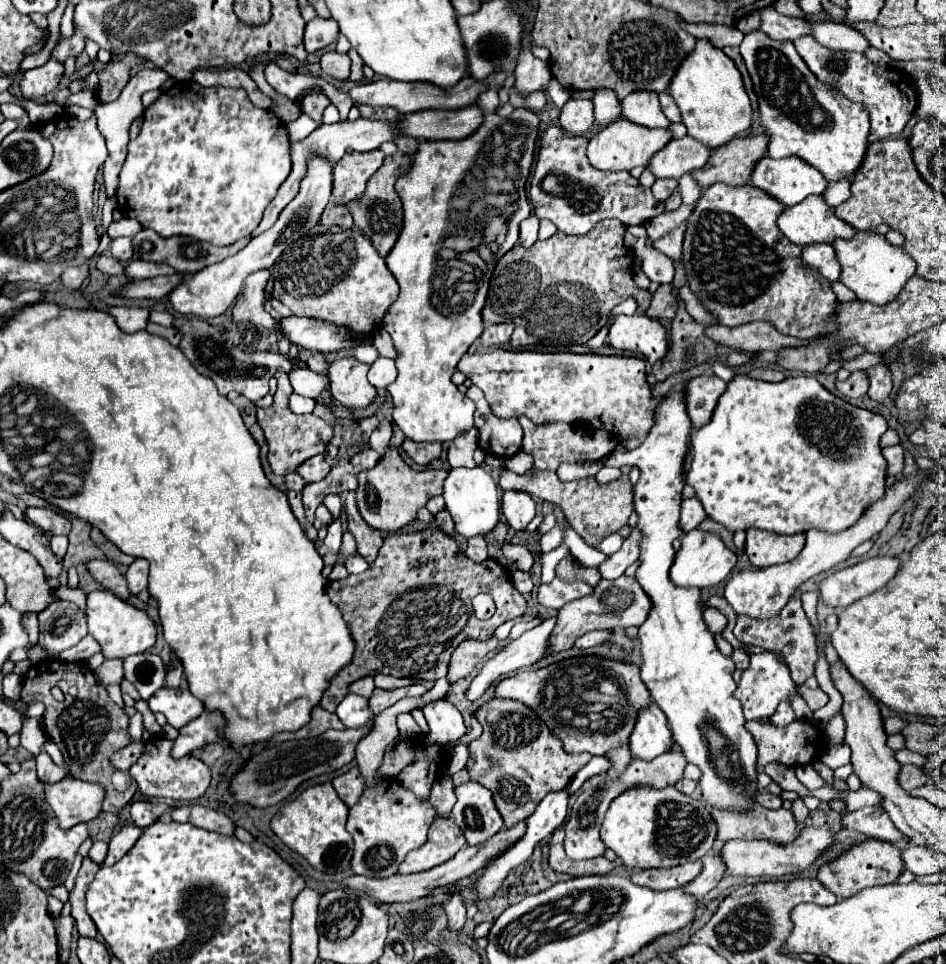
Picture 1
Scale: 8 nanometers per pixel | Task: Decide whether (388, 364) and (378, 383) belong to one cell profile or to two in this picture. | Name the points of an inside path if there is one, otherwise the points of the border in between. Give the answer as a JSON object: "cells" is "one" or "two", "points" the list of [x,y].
{"cells":"one","points":[[380,373]]}

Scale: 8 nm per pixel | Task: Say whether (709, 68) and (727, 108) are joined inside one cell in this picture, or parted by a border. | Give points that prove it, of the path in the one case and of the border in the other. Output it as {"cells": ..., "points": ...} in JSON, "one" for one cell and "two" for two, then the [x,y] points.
{"cells":"one","points":[[709,90]]}

